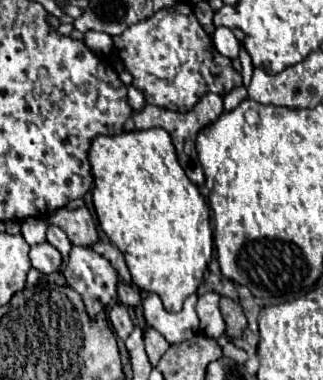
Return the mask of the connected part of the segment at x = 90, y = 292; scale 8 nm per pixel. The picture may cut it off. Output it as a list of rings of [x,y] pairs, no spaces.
[[[73,246],[63,276],[83,296],[89,316],[95,316],[117,298],[119,278],[115,268],[91,248]]]

